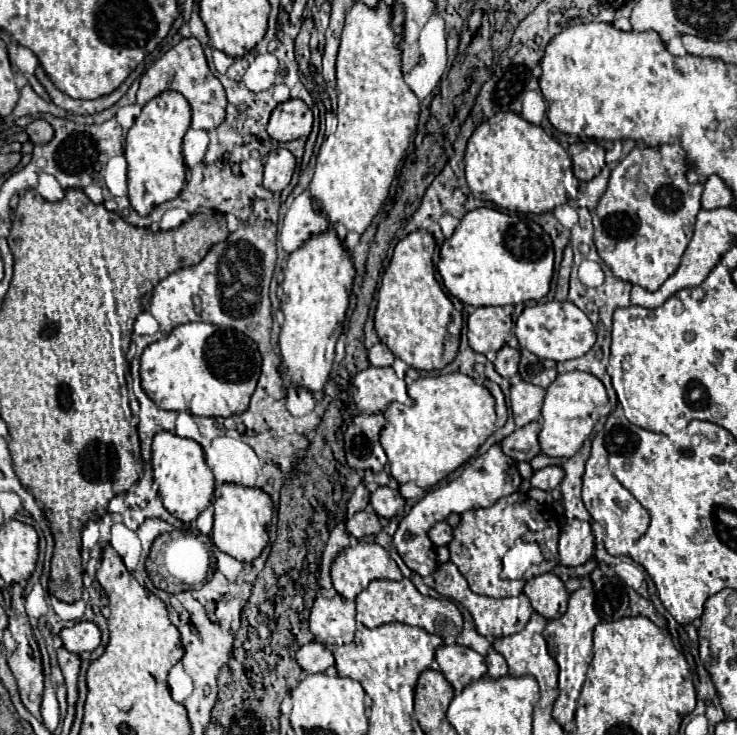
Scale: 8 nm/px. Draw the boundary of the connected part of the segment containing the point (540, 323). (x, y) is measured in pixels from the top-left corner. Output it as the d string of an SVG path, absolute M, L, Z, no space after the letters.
M554 300L554 302L526 306L524 312L516 320L516 338L520 346L530 350L532 354L562 362L562 360L584 356L594 346L596 332L594 332L594 324L578 306L574 306L568 300L566 302Z

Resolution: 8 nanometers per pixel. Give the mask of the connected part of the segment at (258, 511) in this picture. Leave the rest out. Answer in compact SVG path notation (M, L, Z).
M220 484L214 490L214 530L212 542L216 548L240 562L252 562L268 544L272 524L272 500L260 488L244 488L236 484Z

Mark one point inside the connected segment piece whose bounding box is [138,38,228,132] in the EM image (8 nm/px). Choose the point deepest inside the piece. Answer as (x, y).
(183, 68)

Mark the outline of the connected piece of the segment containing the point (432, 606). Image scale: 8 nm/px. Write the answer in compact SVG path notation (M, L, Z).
M402 578L400 582L370 582L370 586L356 596L356 622L364 624L366 628L378 628L388 622L404 622L408 626L418 626L440 638L458 636L462 632L462 614L456 608L456 604L448 598L438 600L432 596L422 596L408 578Z

